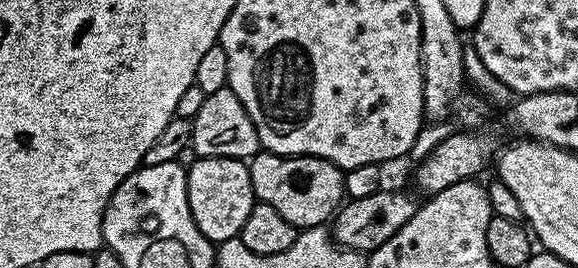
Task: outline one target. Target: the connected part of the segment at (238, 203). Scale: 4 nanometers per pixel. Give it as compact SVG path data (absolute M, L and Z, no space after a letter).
M200 157L192 162L187 169L187 198L197 227L212 243L238 237L257 200L248 162L224 157Z

